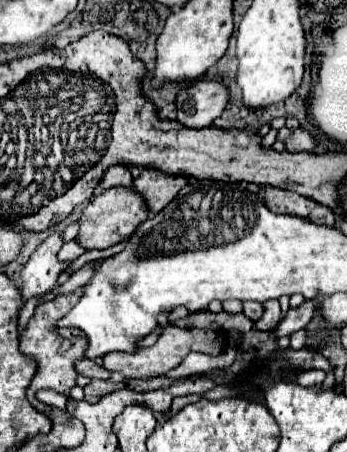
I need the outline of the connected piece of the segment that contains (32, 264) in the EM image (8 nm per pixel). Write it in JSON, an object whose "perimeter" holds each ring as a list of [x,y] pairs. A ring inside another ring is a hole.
{"perimeter":[[[52,233],[30,257],[22,271],[22,281],[24,281],[24,301],[40,295],[42,291],[48,291],[56,285],[58,275],[70,265],[70,261],[58,261],[58,251],[64,245],[62,233]]]}

